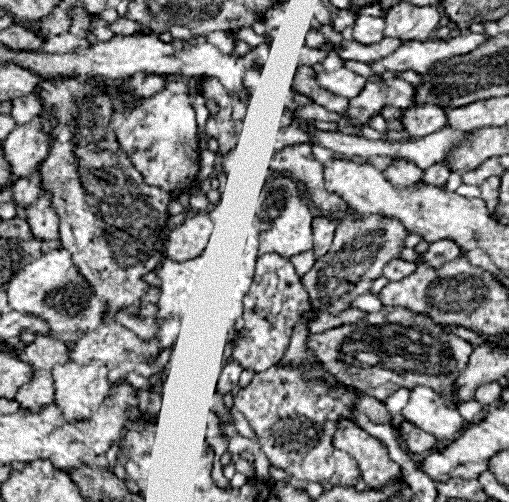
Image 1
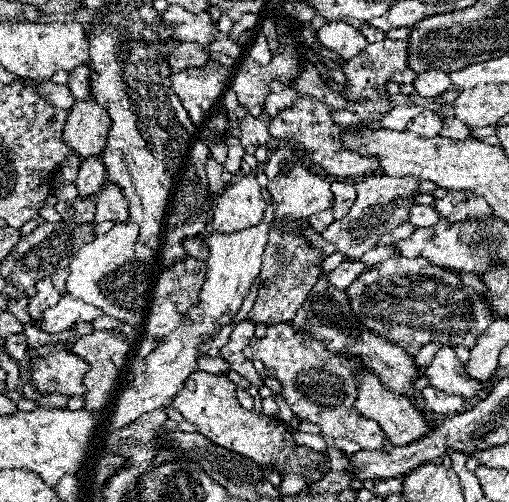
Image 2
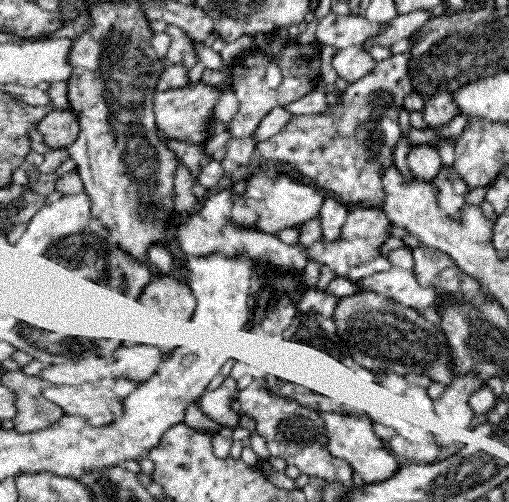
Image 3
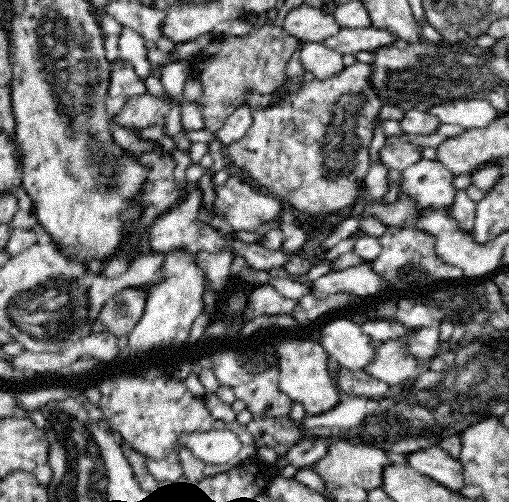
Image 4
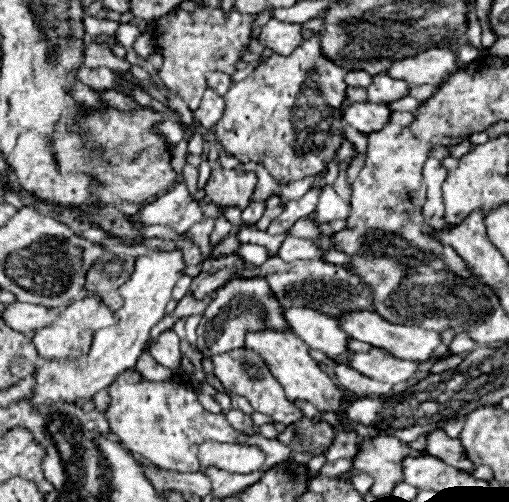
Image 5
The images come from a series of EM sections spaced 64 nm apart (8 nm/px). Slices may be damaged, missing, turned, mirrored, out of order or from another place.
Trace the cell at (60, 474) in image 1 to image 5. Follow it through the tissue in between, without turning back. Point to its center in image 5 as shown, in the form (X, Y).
(16, 453)

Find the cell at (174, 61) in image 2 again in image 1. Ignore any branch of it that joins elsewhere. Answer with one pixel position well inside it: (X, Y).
(145, 86)

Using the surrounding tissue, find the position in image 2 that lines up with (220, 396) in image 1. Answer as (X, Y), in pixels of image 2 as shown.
(237, 343)

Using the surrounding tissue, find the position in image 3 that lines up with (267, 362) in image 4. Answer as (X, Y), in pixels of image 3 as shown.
(310, 429)

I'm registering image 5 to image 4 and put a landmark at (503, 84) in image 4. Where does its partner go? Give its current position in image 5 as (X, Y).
(474, 29)

